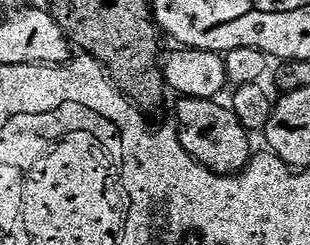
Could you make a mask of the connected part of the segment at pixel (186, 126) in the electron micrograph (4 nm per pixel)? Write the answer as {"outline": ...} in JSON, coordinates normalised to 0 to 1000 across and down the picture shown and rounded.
{"outline":[[[581,400],[574,416],[565,437],[577,465],[571,539],[600,629],[619,633],[639,678],[671,682],[697,714],[742,722],[774,710],[816,645],[813,555],[771,506],[742,433],[719,424],[716,437],[713,416],[690,404]]]}

